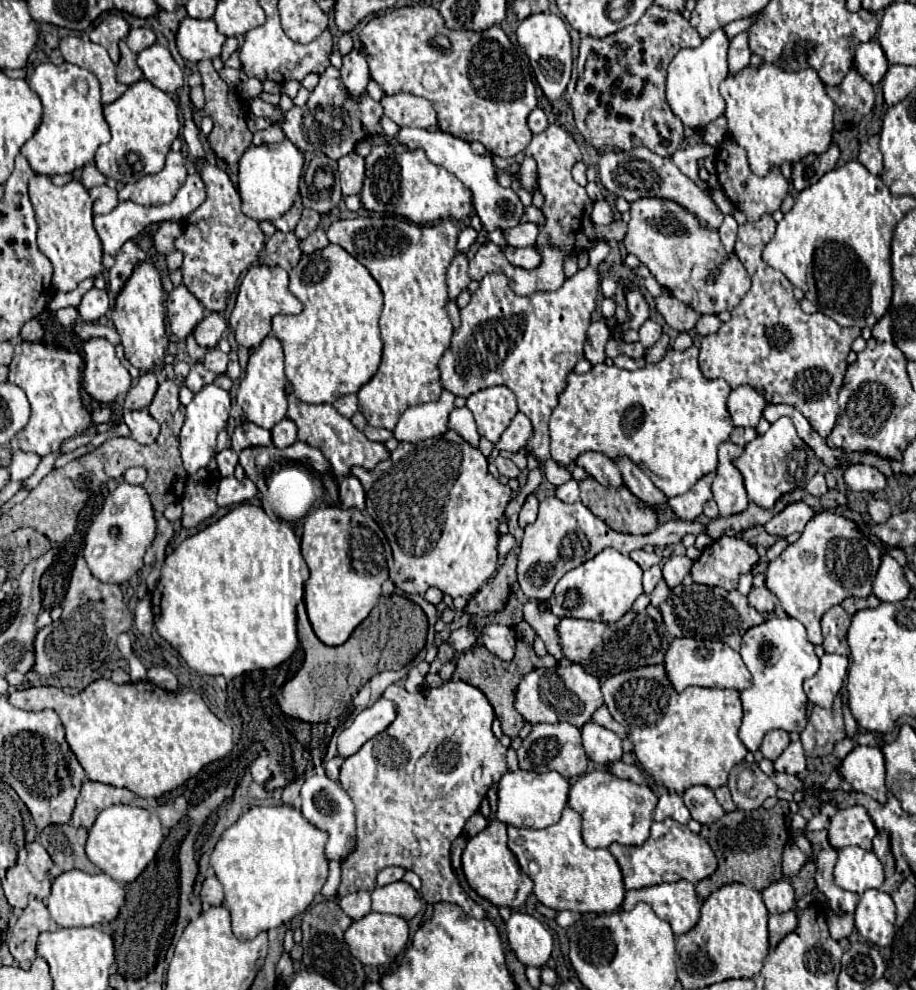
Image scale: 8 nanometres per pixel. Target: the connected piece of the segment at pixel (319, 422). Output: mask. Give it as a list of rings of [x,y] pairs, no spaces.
[[[287,384],[287,400],[289,400],[289,410],[287,410],[287,418],[291,418],[297,424],[297,440],[305,442],[313,448],[319,448],[323,452],[323,456],[327,458],[331,472],[341,478],[341,476],[349,476],[353,466],[363,466],[363,468],[375,468],[381,460],[387,460],[391,456],[391,452],[385,448],[385,444],[379,442],[371,442],[365,438],[365,434],[361,430],[357,430],[351,420],[343,418],[331,404],[307,404],[301,402],[295,394],[291,384]]]

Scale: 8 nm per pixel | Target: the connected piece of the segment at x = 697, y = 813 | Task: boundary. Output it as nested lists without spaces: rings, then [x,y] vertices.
[[[691,786],[683,794],[683,802],[691,812],[691,818],[699,824],[713,824],[717,822],[725,812],[717,804],[715,794],[707,786]]]

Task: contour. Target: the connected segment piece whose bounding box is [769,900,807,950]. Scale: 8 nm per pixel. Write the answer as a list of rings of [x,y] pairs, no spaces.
[[[799,900],[797,906],[789,912],[783,912],[783,914],[769,914],[769,946],[771,950],[789,934],[797,928],[797,914],[795,910],[797,908],[805,908],[807,906],[807,900]]]

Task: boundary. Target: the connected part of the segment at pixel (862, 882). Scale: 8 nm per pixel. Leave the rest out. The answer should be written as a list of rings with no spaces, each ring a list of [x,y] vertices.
[[[871,838],[871,848],[863,848],[863,846],[847,846],[843,850],[839,850],[839,858],[835,864],[835,884],[843,890],[849,892],[857,892],[863,894],[869,888],[879,888],[883,884],[883,866],[877,860],[877,856],[873,854]]]

